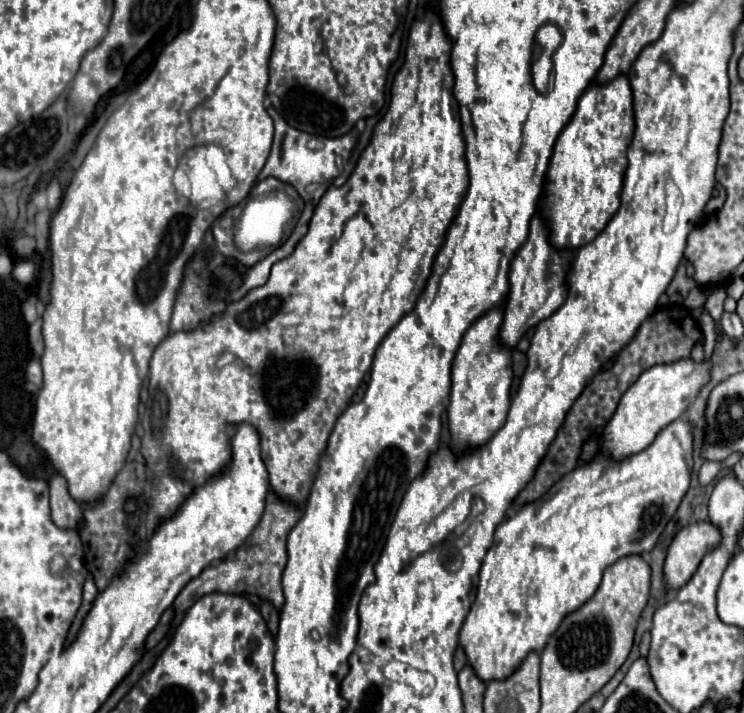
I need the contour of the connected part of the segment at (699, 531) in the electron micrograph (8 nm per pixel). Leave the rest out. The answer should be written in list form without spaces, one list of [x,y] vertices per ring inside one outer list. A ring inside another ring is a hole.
[[[692,522],[682,528],[672,544],[668,546],[664,560],[664,586],[666,590],[682,588],[696,572],[700,560],[706,552],[716,548],[720,542],[720,532],[708,522]]]

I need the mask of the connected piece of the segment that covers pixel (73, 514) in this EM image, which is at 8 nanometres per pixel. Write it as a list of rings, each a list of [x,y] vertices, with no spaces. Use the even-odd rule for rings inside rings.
[[[54,472],[50,478],[50,510],[52,520],[60,528],[78,528],[82,518],[82,508],[78,502],[70,496],[68,484],[60,472]]]

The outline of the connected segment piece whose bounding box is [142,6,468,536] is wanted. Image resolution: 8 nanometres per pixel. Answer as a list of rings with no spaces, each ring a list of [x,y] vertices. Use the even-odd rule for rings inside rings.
[[[434,6],[426,8],[422,18],[418,22],[414,22],[410,28],[404,64],[398,70],[398,74],[394,76],[394,82],[390,88],[388,114],[374,126],[372,140],[366,146],[366,150],[362,152],[348,182],[340,188],[330,186],[326,190],[326,194],[320,198],[320,202],[314,210],[314,216],[308,224],[308,232],[298,242],[294,252],[288,258],[284,258],[272,266],[272,274],[264,286],[250,290],[242,300],[228,304],[218,314],[212,314],[204,326],[192,328],[188,332],[182,330],[182,332],[168,334],[166,340],[154,350],[152,360],[150,360],[150,376],[148,376],[148,380],[150,380],[150,386],[148,386],[150,412],[142,418],[142,426],[144,426],[142,454],[146,458],[146,464],[152,468],[152,478],[150,478],[152,498],[150,498],[150,512],[148,512],[148,536],[152,534],[152,530],[156,528],[156,524],[160,520],[164,520],[176,512],[176,508],[184,502],[184,498],[192,492],[192,488],[198,488],[208,478],[220,474],[220,470],[228,464],[228,460],[230,460],[230,436],[234,434],[234,424],[238,424],[238,422],[248,422],[248,424],[256,426],[256,430],[260,432],[262,460],[270,472],[272,488],[276,488],[276,492],[280,492],[280,496],[284,496],[286,500],[292,500],[292,504],[304,506],[306,496],[308,496],[310,486],[312,486],[312,480],[316,476],[318,460],[326,448],[326,442],[328,442],[328,436],[334,428],[336,418],[346,410],[348,400],[356,392],[364,374],[370,370],[372,360],[374,360],[374,352],[380,346],[380,342],[398,324],[398,320],[414,308],[414,304],[416,304],[416,300],[418,300],[420,292],[424,290],[424,284],[430,276],[432,260],[434,260],[436,252],[440,250],[440,244],[444,242],[444,232],[448,230],[452,216],[456,216],[456,208],[460,206],[460,200],[464,198],[464,188],[468,188],[464,136],[462,136],[462,128],[460,128],[458,104],[452,96],[454,76],[452,76],[452,68],[450,68],[450,50],[452,50],[452,44],[446,36],[440,12]],[[226,352],[232,352],[232,364],[231,357],[227,356],[226,365],[218,368],[216,362]]]

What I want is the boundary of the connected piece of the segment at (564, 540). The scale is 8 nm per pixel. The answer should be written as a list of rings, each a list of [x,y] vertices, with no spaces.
[[[674,420],[646,450],[622,462],[594,456],[558,480],[540,500],[524,504],[508,516],[496,528],[494,544],[480,568],[476,600],[460,630],[460,646],[474,674],[482,682],[512,676],[524,658],[530,652],[542,652],[560,622],[596,592],[608,566],[622,556],[650,552],[690,486],[690,470],[692,432],[686,420]]]

